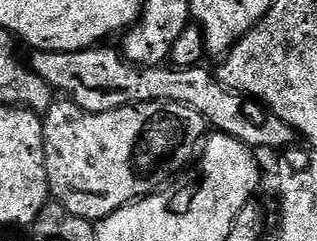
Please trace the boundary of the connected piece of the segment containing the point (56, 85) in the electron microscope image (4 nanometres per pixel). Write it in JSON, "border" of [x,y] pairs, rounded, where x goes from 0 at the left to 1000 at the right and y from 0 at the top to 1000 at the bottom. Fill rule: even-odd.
{"border":[[[293,195],[246,212],[145,212],[120,203],[85,241],[91,278],[120,311],[120,328],[145,328],[158,361],[192,407],[230,419],[259,461],[274,469],[331,469],[382,452],[401,436],[445,436],[521,419],[524,427],[574,427],[587,444],[612,444],[625,477],[656,506],[685,552],[710,552],[760,585],[798,622],[883,618],[924,598],[937,581],[934,539],[902,519],[842,436],[710,369],[678,299],[644,270],[615,270],[596,286],[552,278],[435,278],[394,253],[375,199]]]}

